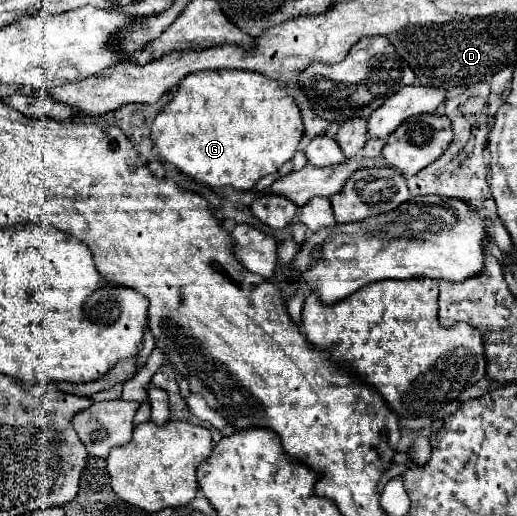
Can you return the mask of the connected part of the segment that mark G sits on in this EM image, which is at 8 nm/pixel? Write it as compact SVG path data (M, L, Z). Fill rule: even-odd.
M201 70L187 74L175 96L157 114L151 126L151 142L157 156L175 166L179 172L211 188L231 186L237 190L253 190L259 178L275 174L287 160L293 158L301 138L303 118L289 90L277 80L249 70Z

